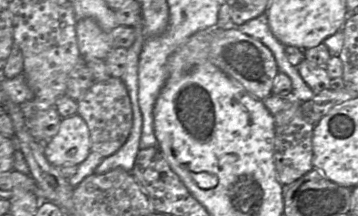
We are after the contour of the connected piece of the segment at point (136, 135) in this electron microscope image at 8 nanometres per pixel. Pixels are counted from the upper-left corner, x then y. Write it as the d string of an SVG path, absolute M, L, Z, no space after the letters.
M131 102L133 112L133 125L130 135L124 145L112 155L103 158L101 163L95 169L96 174L102 174L115 168L122 168L132 172L135 159L140 150L140 138L142 126L136 126L136 113Z

